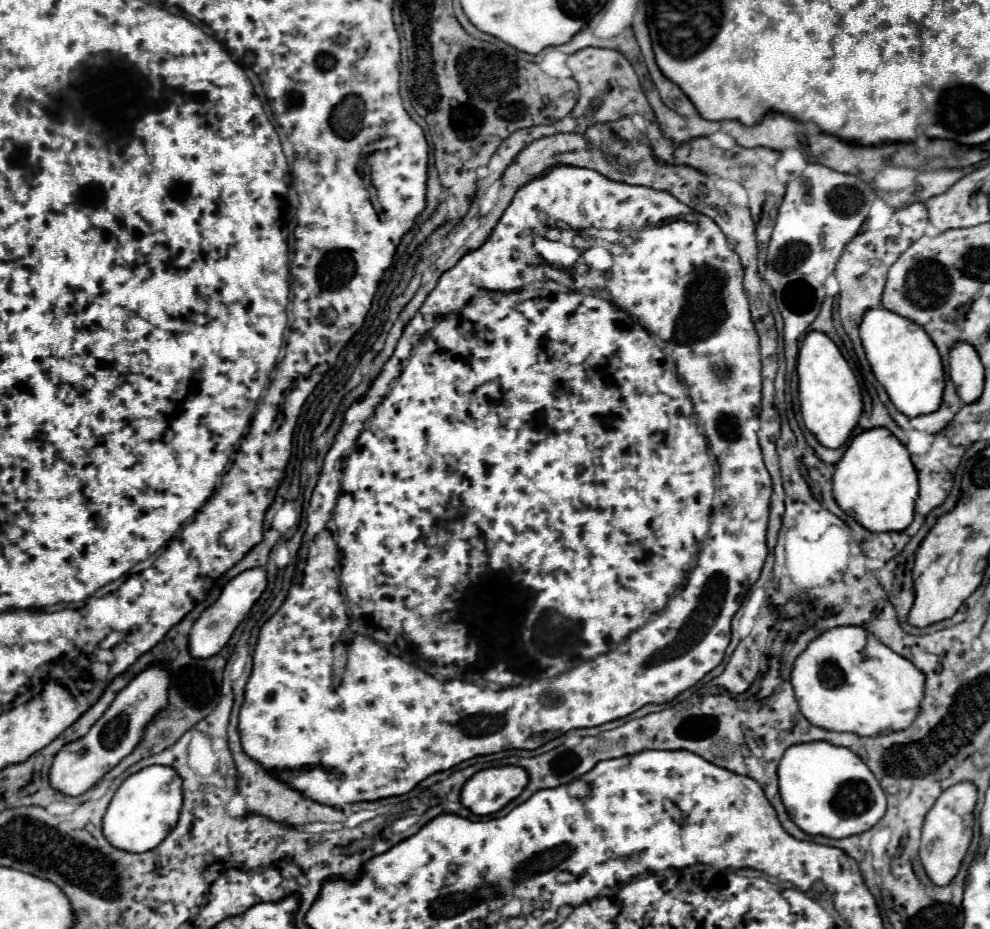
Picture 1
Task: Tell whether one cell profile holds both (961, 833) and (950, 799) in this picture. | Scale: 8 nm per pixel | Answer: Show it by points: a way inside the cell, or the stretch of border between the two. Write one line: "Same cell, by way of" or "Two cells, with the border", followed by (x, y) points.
Same cell, by way of (943, 813), (939, 806)

